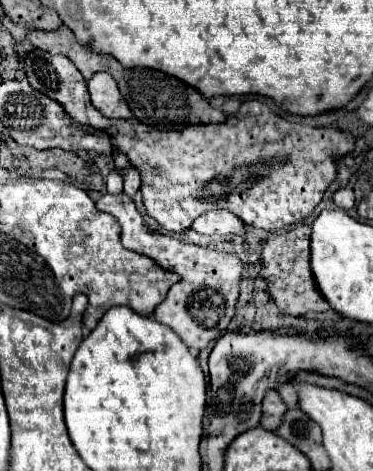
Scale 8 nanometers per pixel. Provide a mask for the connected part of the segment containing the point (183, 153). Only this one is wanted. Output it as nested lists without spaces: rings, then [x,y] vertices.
[[[63,55],[25,57],[23,69],[29,85],[45,93],[47,97],[53,97],[57,103],[61,103],[73,119],[93,125],[95,129],[107,129],[109,133],[113,133],[113,145],[117,145],[119,151],[127,153],[131,165],[137,167],[141,175],[143,181],[141,193],[143,193],[143,205],[147,213],[163,229],[175,233],[189,229],[191,223],[209,209],[227,209],[233,215],[237,215],[245,225],[259,227],[271,233],[281,231],[293,223],[303,223],[319,205],[329,183],[335,179],[333,157],[347,155],[349,151],[353,151],[353,137],[349,133],[331,127],[309,127],[309,125],[293,123],[273,113],[259,99],[245,101],[241,109],[235,115],[231,115],[225,125],[197,125],[197,127],[187,127],[183,131],[161,131],[139,121],[105,119],[91,105],[87,93],[87,81],[67,57]]]

